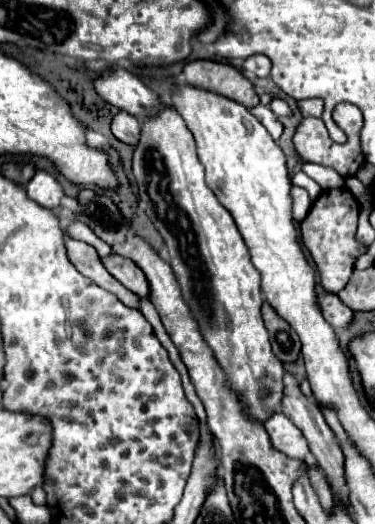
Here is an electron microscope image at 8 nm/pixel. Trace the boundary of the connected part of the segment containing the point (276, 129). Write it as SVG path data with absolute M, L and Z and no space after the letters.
M258 104L258 106L250 108L250 112L262 122L262 126L268 130L268 134L270 134L274 140L278 140L278 138L282 136L282 124L280 124L280 120L276 118L276 114L274 114L270 108Z

